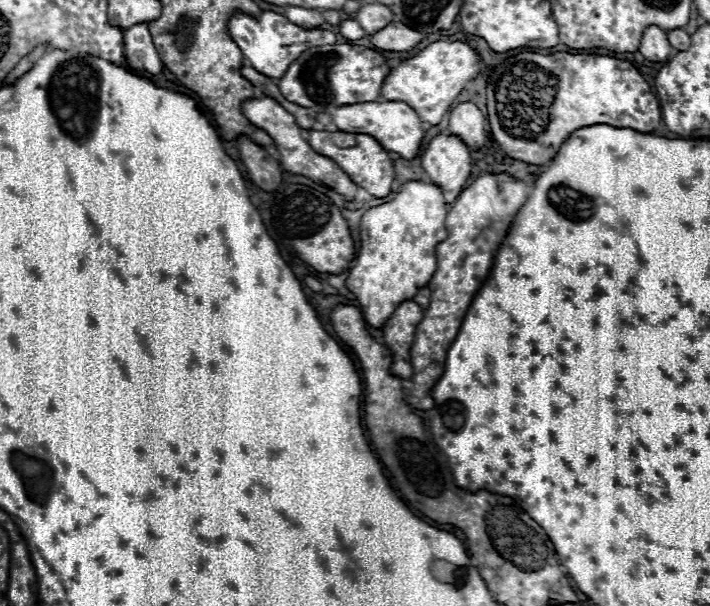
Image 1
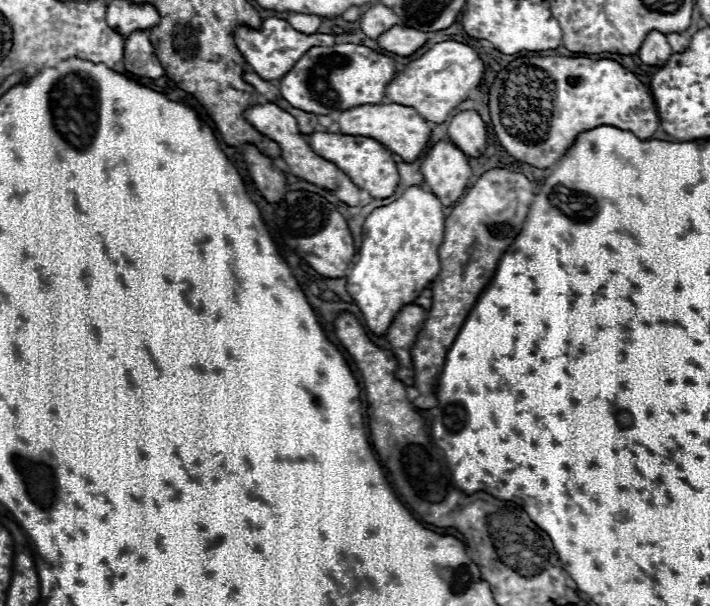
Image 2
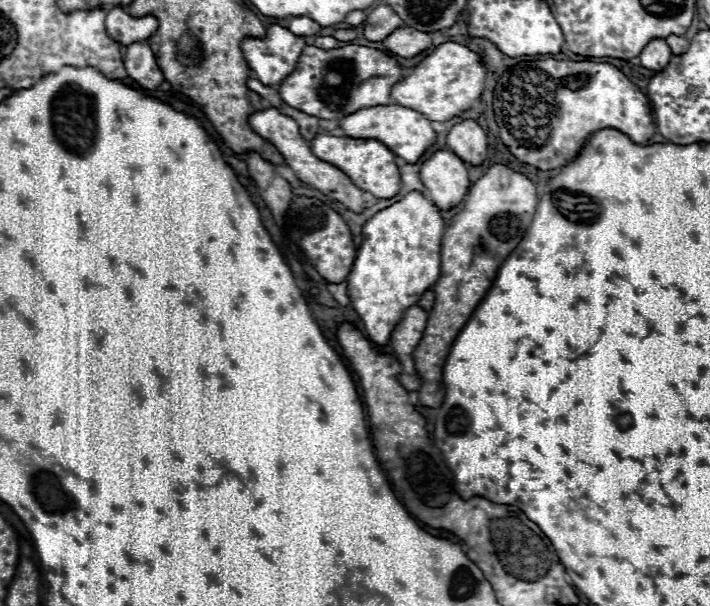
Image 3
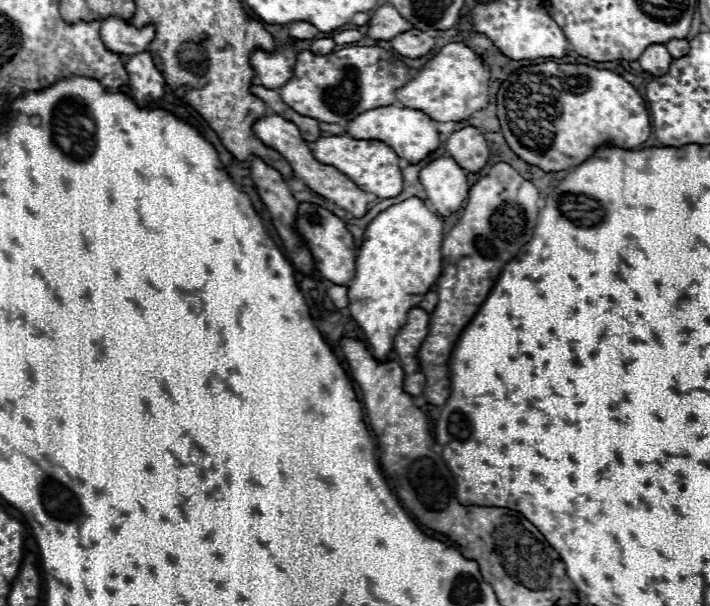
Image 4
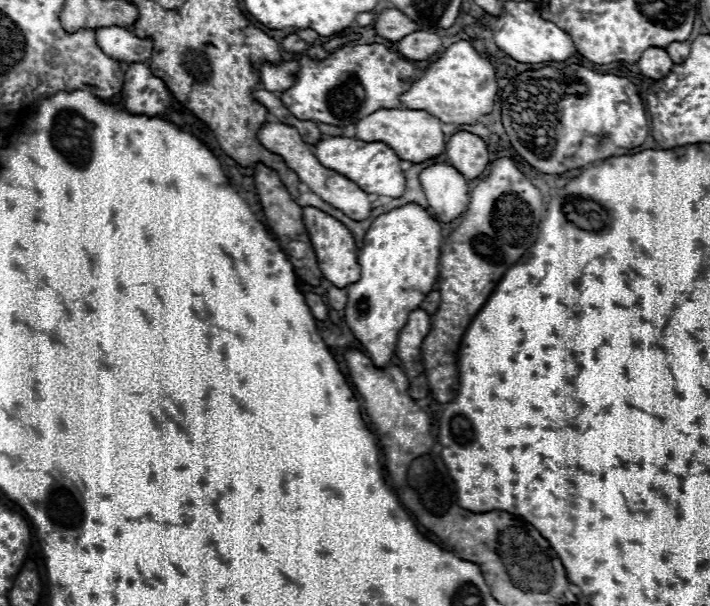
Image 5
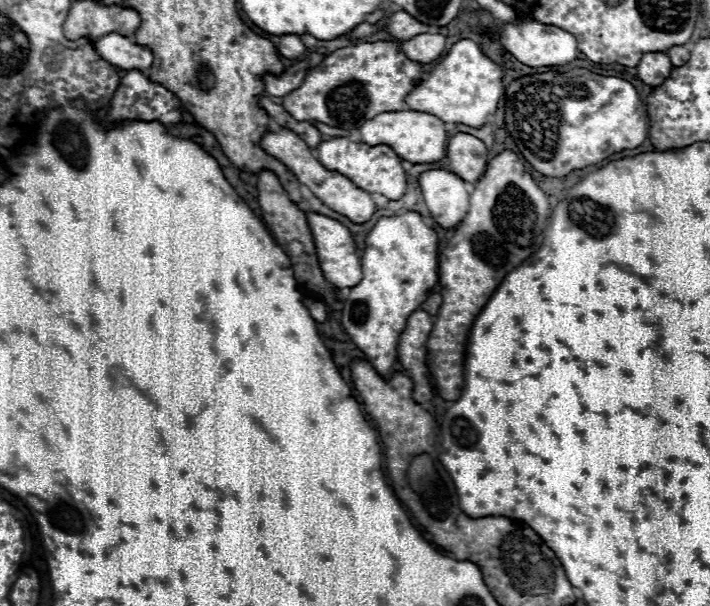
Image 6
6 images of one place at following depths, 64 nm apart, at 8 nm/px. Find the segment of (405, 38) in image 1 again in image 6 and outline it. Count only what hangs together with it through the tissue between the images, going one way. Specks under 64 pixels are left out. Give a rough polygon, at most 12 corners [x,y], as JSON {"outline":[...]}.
{"outline":[[418,34],[402,42],[414,62],[432,62],[446,50],[442,34]]}

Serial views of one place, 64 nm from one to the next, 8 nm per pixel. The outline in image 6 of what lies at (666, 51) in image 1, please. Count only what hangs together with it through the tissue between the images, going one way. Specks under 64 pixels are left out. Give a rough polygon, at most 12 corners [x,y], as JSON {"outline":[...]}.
{"outline":[[646,52],[636,68],[644,84],[660,86],[672,70],[664,52]]}

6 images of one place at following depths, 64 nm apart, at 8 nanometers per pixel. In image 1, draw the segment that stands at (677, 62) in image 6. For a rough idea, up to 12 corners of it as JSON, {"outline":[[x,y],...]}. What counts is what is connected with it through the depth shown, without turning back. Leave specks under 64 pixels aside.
{"outline":[[684,28],[668,30],[674,50],[690,48],[690,34]]}

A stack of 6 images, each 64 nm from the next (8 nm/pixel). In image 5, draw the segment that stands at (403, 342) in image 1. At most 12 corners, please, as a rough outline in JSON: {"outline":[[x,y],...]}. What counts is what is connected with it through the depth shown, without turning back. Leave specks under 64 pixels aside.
{"outline":[[412,310],[398,334],[396,356],[420,362],[430,332],[430,314]]}

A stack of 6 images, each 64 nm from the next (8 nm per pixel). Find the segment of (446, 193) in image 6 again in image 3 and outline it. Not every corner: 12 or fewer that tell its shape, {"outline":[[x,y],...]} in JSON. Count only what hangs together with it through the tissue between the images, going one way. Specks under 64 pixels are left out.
{"outline":[[450,148],[420,166],[440,210],[468,192],[468,166]]}

